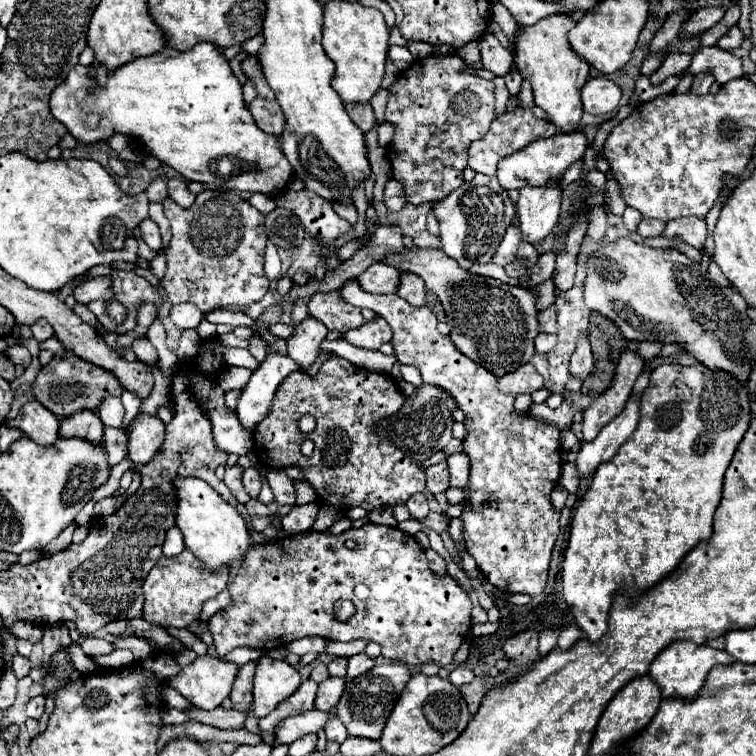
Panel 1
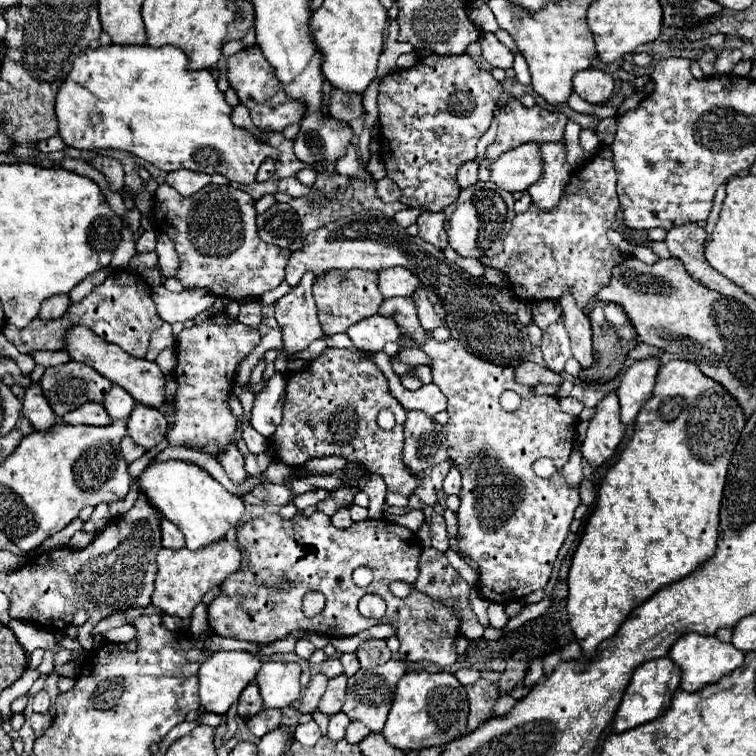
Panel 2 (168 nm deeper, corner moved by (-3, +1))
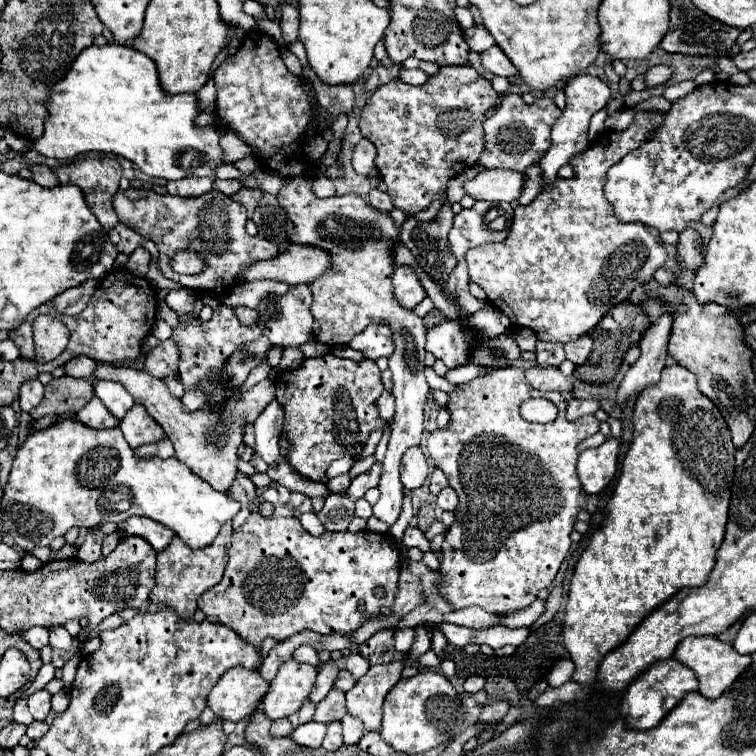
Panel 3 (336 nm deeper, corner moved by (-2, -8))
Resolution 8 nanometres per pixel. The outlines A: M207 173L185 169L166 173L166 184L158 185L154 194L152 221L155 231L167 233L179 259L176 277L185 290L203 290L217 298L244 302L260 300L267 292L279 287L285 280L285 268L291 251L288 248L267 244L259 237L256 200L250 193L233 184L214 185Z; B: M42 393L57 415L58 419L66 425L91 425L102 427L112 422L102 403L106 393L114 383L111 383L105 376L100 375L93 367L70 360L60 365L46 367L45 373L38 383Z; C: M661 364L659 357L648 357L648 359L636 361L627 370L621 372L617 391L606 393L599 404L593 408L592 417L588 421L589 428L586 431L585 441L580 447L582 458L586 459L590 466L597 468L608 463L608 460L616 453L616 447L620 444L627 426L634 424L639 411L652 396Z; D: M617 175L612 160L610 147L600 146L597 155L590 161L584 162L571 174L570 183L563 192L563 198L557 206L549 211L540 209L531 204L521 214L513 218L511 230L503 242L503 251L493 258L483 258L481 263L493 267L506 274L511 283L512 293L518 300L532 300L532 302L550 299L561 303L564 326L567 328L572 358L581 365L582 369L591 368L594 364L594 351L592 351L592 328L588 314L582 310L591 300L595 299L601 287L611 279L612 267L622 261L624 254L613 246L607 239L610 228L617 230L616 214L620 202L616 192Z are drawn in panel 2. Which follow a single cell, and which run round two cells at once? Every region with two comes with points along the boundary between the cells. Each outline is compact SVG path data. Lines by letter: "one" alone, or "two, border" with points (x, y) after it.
A: two, border (210, 183), (190, 196), (183, 196), (174, 187), (165, 184)
B: two, border (101, 404), (94, 401), (85, 402), (67, 411), (59, 419)
C: two, border (616, 391), (619, 404), (619, 419), (625, 428)
D: two, border (558, 300), (567, 289), (581, 308)

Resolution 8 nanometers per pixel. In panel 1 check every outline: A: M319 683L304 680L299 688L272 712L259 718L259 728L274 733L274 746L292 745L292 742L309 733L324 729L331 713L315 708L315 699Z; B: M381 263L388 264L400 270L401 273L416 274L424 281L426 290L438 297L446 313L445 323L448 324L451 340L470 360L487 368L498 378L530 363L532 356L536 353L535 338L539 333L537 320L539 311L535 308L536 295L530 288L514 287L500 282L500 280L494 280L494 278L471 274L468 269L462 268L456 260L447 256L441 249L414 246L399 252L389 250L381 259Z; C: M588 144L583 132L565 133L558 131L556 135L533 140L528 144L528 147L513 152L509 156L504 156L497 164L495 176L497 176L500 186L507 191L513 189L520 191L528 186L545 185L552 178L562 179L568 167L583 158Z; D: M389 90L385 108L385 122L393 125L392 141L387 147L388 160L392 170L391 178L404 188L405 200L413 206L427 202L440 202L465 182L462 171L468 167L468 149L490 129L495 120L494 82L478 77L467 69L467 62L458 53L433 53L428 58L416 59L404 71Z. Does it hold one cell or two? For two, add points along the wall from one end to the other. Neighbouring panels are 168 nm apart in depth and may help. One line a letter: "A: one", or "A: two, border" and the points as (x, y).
A: two, border (314, 706), (311, 710), (289, 715), (282, 719), (275, 726), (274, 732)
B: one
C: one
D: one

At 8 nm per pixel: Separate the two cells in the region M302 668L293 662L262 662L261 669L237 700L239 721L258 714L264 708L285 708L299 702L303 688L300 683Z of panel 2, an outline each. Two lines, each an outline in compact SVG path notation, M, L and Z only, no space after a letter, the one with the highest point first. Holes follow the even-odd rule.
M262 662L255 681L260 689L264 708L285 708L299 702L303 688L300 683L302 668L293 662Z
M255 680L241 691L236 703L238 719L241 722L264 709L260 689Z

